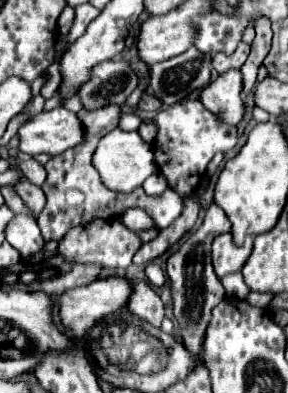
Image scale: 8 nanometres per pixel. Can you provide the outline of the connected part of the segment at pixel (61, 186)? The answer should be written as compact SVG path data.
M104 106L104 108L97 110L82 108L78 112L78 116L82 116L82 122L86 124L84 142L58 154L58 156L52 156L48 160L48 164L44 166L48 172L48 178L42 184L42 190L48 198L48 202L46 202L46 208L38 214L38 226L42 230L42 236L46 238L46 242L48 240L62 240L68 234L68 230L72 230L74 226L92 222L94 218L102 218L102 220L116 218L124 210L134 208L134 206L148 210L148 214L154 216L154 222L158 228L166 228L182 212L182 198L178 198L178 194L174 194L170 188L162 196L146 196L142 188L138 188L130 194L118 194L118 192L112 192L106 186L102 186L100 176L92 166L92 154L94 154L100 138L104 134L112 132L114 128L118 128L120 114L122 114L120 106Z

